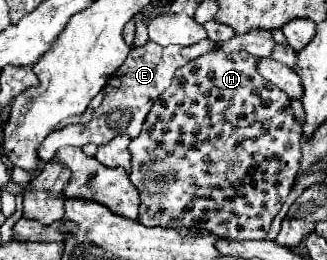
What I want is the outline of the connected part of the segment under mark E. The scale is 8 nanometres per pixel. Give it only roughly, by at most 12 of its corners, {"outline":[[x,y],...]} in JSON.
{"outline":[[133,47],[85,125],[53,131],[39,147],[49,161],[61,147],[105,145],[141,125],[177,67],[213,51]]}

